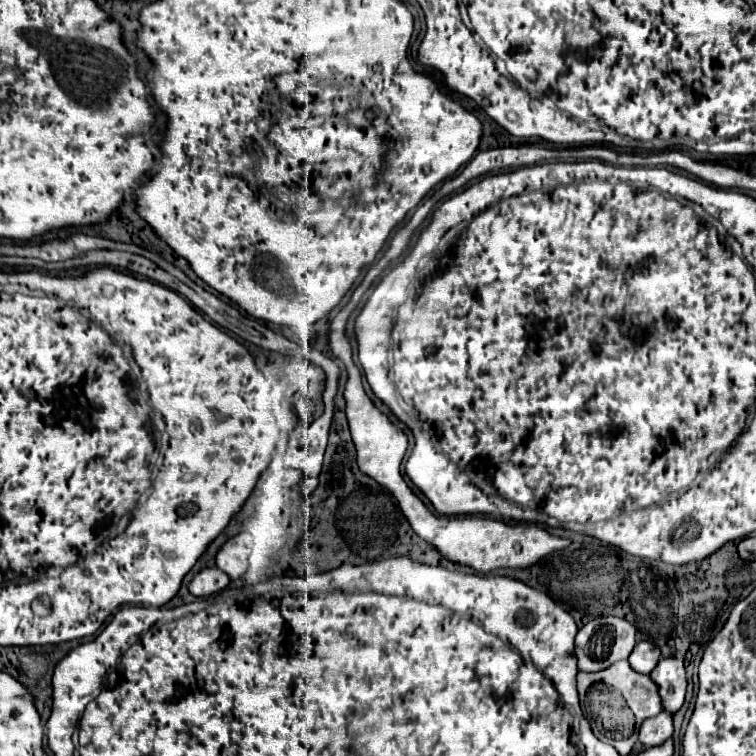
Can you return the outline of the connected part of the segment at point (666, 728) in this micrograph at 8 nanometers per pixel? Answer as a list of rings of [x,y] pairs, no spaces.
[[[665,712],[657,714],[655,718],[645,720],[643,726],[639,728],[639,740],[647,748],[659,746],[667,738],[671,738],[671,736],[673,736],[673,716],[671,714],[665,714]]]

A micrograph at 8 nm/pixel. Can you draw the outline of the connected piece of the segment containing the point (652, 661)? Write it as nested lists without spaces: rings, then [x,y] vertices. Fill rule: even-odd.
[[[637,642],[635,650],[629,656],[629,664],[639,674],[651,674],[651,670],[659,662],[659,656],[661,652],[653,642]]]

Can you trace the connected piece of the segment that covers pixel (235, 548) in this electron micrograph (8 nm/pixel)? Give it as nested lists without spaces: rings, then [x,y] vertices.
[[[239,532],[237,536],[229,538],[223,548],[217,554],[217,568],[221,568],[225,574],[231,576],[231,580],[237,580],[247,570],[247,558],[251,552],[251,536],[247,532]]]

